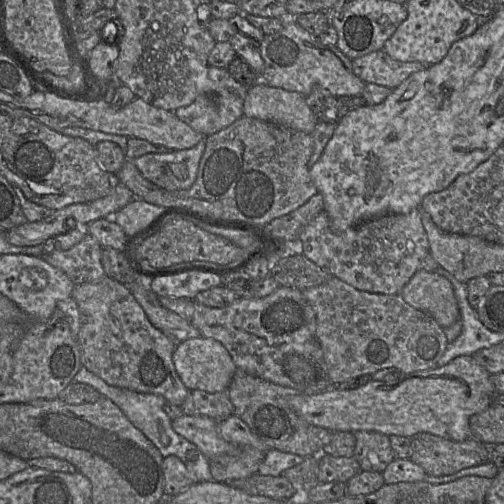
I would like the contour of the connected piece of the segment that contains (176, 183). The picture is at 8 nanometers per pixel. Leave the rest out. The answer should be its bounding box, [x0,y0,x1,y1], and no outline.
[133,139,206,191]

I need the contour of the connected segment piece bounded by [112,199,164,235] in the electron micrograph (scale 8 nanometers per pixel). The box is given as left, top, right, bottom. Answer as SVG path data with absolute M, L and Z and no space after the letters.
M134 199L112 216L126 235L145 227L164 207L150 204L142 199Z

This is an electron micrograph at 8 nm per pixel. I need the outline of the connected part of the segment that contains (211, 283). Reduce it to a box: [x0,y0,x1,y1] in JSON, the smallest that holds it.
[148,271,222,299]

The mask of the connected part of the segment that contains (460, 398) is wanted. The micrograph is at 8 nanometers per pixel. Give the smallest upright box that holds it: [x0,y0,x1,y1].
[288,356,494,442]

